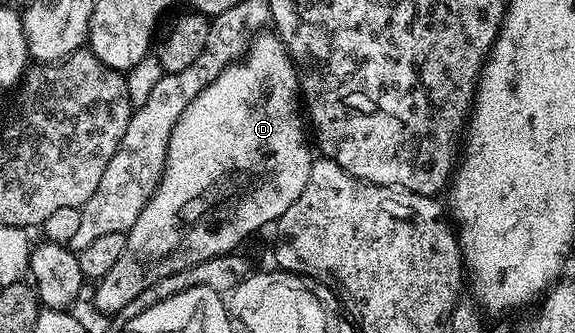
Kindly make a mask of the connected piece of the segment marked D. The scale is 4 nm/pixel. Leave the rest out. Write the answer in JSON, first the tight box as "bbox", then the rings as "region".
{"bbox":[94,30,316,314],"region":[[[270,30],[255,36],[241,59],[229,64],[207,88],[200,90],[200,94],[196,94],[196,98],[192,98],[192,102],[184,110],[184,114],[180,114],[166,147],[166,165],[162,180],[152,194],[152,198],[144,206],[144,210],[140,210],[140,218],[136,218],[136,222],[126,233],[126,252],[120,254],[116,266],[112,266],[112,270],[108,270],[108,274],[104,274],[104,278],[97,281],[95,288],[98,289],[94,292],[94,304],[100,311],[116,314],[120,310],[124,310],[124,306],[128,306],[128,302],[132,302],[132,298],[144,294],[144,290],[148,290],[148,286],[156,286],[156,282],[160,282],[160,278],[168,278],[168,274],[176,274],[180,270],[188,270],[194,264],[208,262],[208,258],[231,255],[235,250],[241,249],[238,247],[253,232],[260,231],[265,224],[273,225],[277,222],[284,214],[284,210],[288,210],[288,206],[292,206],[292,202],[296,202],[296,198],[300,198],[300,194],[304,194],[304,186],[308,186],[308,174],[312,174],[316,156],[312,151],[311,141],[310,144],[306,141],[308,124],[304,119],[304,104],[300,99],[300,73],[294,67],[294,62],[285,45],[282,44],[281,37],[273,31],[268,31]]]}

